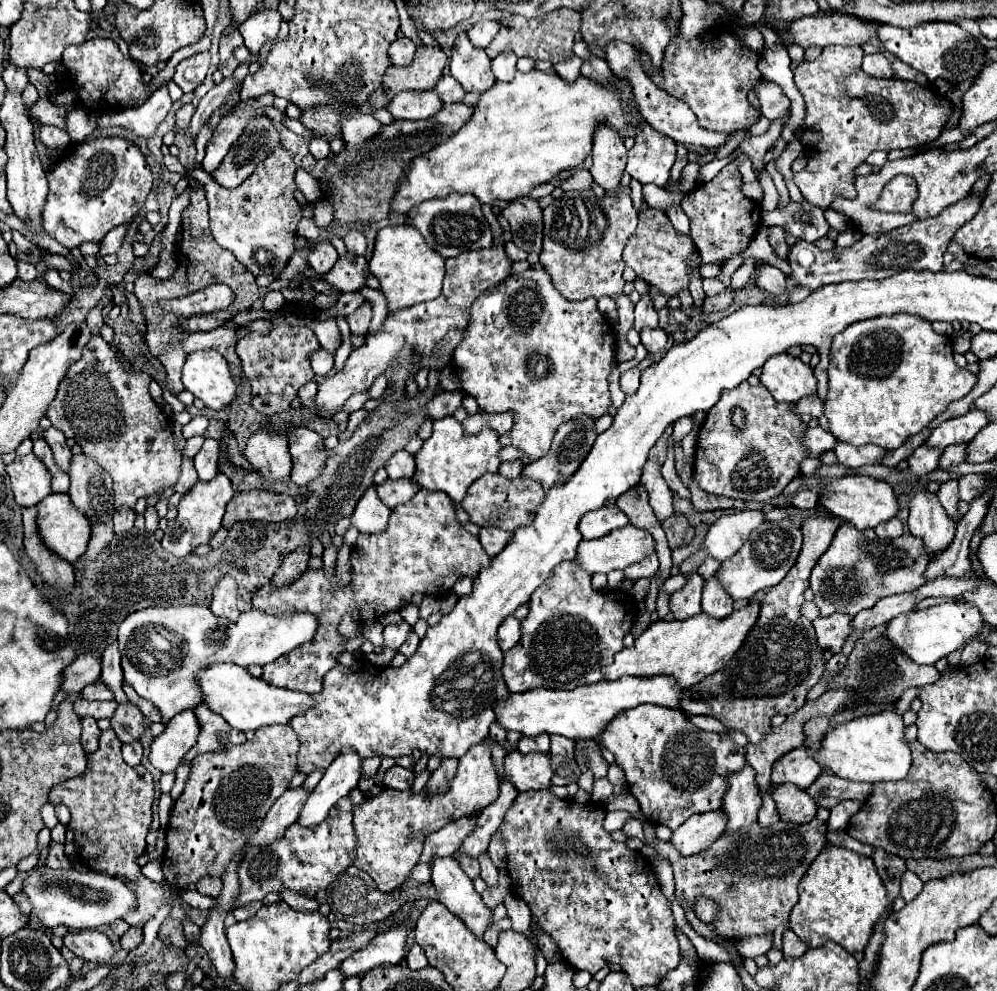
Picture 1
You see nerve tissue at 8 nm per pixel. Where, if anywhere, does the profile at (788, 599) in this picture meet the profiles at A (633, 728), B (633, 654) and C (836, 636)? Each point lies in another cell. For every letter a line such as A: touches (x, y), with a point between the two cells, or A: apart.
A: touches (683, 712)
B: touches (733, 656)
C: touches (816, 638)

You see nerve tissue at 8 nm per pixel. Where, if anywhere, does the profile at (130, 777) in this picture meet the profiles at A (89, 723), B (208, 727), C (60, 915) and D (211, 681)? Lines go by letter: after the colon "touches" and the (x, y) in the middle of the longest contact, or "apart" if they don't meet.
A: touches (97, 743)
B: apart
C: touches (124, 884)
D: apart

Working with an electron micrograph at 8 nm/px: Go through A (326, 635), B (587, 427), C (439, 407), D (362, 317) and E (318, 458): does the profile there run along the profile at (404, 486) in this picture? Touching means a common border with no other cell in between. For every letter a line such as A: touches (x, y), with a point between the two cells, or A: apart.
A: touches (406, 501)
B: apart
C: apart
D: apart
E: apart

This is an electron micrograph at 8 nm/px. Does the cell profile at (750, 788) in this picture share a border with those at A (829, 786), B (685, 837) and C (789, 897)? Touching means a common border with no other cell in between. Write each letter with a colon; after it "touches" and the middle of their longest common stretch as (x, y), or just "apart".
A: apart
B: touches (725, 819)
C: touches (741, 828)

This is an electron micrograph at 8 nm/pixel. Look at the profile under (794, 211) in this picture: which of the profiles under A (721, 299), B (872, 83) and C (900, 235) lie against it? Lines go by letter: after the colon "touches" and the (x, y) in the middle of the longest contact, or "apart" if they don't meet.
A: apart
B: touches (814, 205)
C: touches (806, 241)

